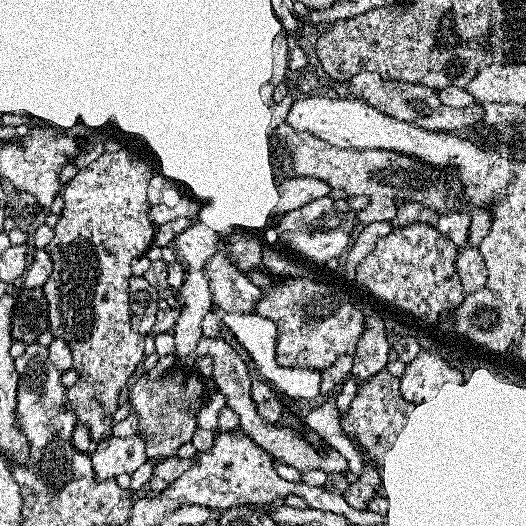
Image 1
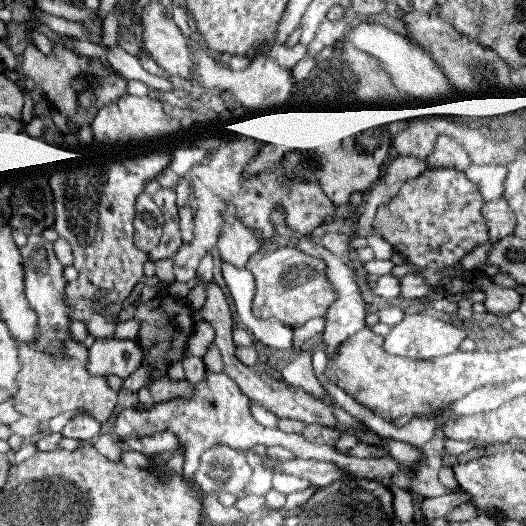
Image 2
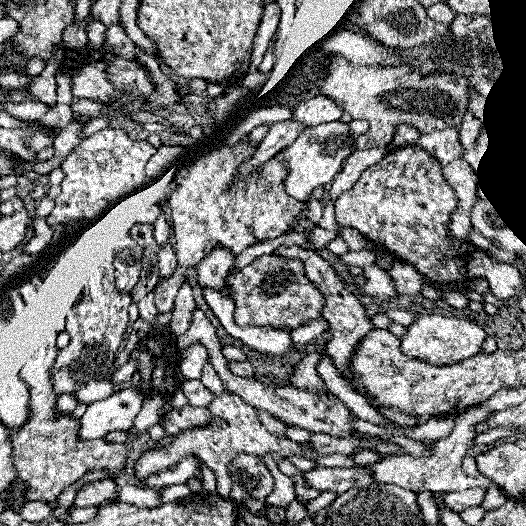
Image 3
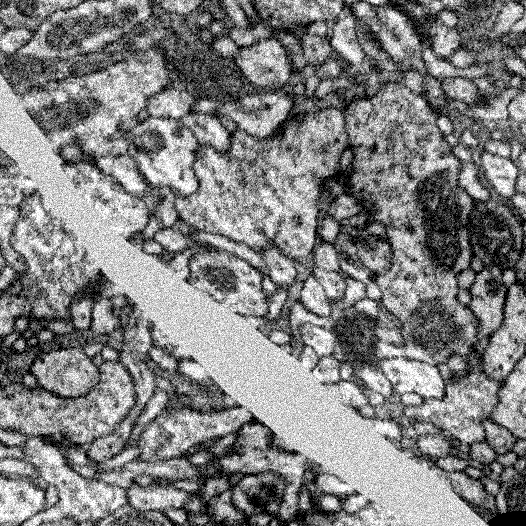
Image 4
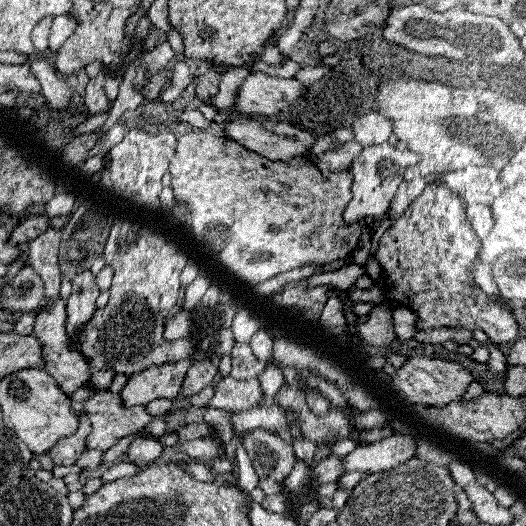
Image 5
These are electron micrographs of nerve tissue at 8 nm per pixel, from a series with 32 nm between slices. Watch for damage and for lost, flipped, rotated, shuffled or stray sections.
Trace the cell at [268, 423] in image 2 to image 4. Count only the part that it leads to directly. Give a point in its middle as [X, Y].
[221, 446]

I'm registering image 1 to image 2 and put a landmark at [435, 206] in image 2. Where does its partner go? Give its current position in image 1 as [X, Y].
[410, 263]

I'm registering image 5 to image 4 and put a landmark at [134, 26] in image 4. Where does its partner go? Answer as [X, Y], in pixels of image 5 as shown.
[406, 41]

